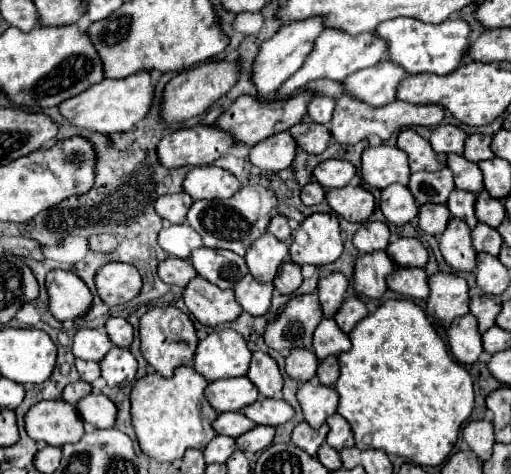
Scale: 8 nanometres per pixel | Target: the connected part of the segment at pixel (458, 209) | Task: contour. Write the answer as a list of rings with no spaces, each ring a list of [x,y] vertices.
[[[454,189],[446,201],[452,217],[458,217],[462,221],[468,223],[470,229],[476,227],[476,215],[474,215],[474,201],[476,201],[476,195],[470,193],[470,191],[462,191],[462,189]]]

